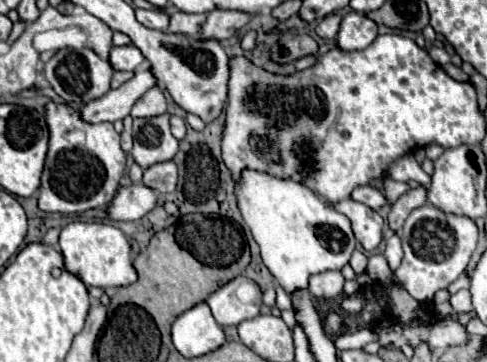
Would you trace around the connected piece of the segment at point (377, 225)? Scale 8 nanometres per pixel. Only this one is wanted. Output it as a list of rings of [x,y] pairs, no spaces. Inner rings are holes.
[[[345,198],[345,200],[337,202],[333,208],[351,220],[353,234],[365,250],[371,252],[379,246],[381,230],[383,230],[383,218],[377,212],[373,212],[363,202],[355,202],[353,198]]]

